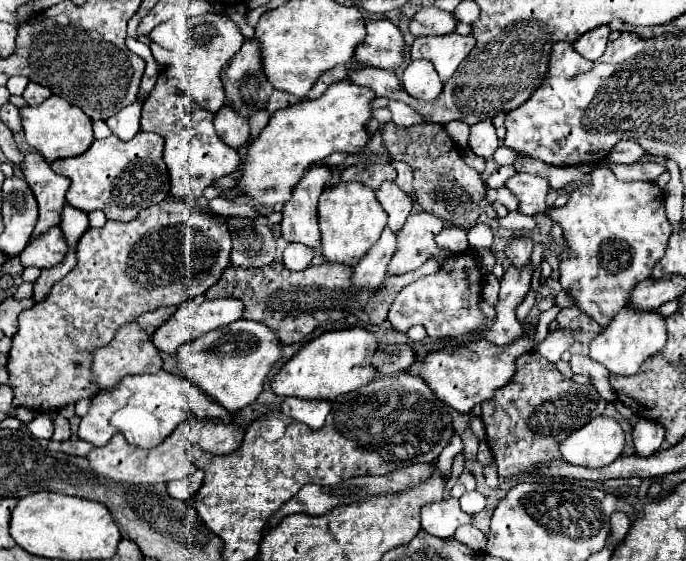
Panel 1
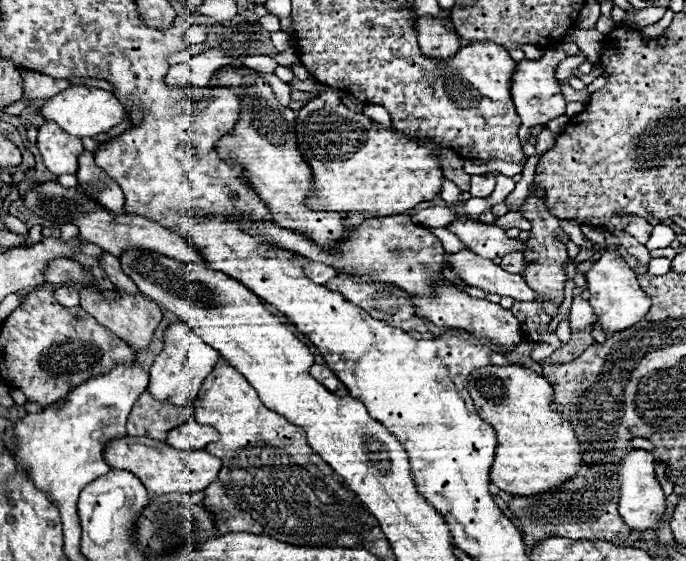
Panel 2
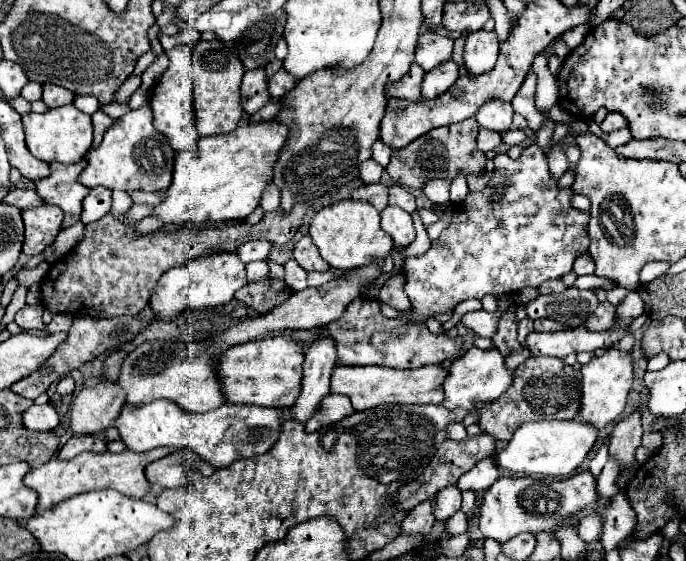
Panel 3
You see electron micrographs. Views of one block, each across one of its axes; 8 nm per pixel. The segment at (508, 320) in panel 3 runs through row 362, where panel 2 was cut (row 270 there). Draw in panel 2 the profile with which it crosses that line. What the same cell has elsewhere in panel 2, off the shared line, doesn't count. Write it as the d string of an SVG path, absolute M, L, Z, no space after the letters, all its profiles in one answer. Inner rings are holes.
M512 252L512 254L506 254L502 258L502 264L500 264L506 272L516 272L520 274L524 270L524 260L522 260L522 252Z

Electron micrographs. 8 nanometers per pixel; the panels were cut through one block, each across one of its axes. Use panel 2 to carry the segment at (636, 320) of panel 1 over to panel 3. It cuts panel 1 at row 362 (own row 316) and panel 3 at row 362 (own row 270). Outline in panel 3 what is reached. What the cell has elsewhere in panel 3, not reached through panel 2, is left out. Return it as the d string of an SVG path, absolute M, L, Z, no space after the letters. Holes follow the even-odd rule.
M608 348L602 356L592 358L588 364L582 366L582 406L576 420L590 422L596 428L604 428L606 424L614 422L626 406L626 396L632 388L632 356L630 352L622 352L616 348Z

